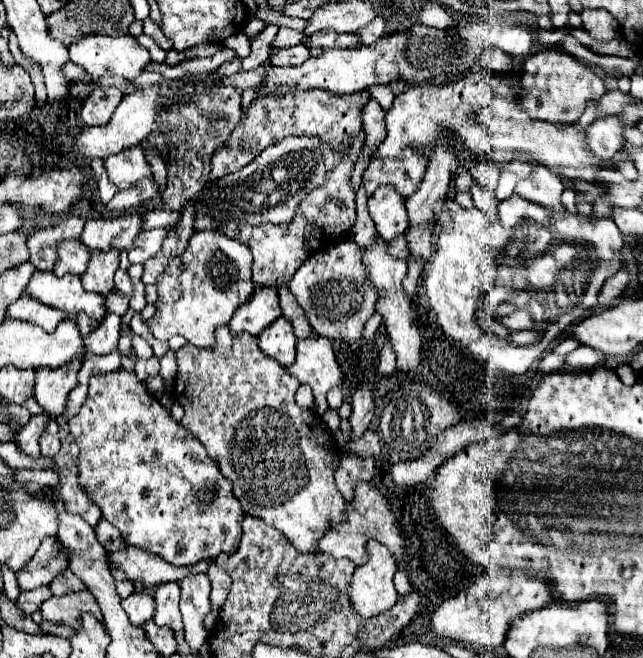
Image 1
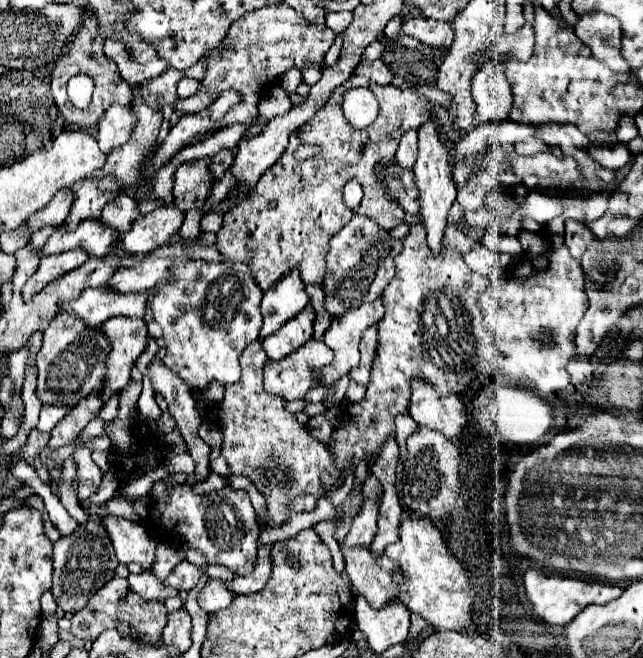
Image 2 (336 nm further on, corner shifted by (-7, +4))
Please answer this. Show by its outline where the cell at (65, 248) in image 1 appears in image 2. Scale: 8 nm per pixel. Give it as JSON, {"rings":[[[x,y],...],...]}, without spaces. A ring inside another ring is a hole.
{"rings":[[[165,245],[157,247],[157,251],[149,251],[149,255],[133,255],[135,265],[117,269],[107,283],[107,289],[119,293],[145,291],[161,287],[169,279],[169,267],[175,263],[185,263],[187,259],[205,259],[205,261],[221,261],[221,253],[215,245],[197,247],[197,245]]]}

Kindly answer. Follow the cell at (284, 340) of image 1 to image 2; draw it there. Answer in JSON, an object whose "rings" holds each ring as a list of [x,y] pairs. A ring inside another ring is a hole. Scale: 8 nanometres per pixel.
{"rings":[[[307,305],[299,315],[289,319],[279,331],[269,335],[263,341],[263,349],[269,355],[269,359],[279,361],[287,357],[289,353],[297,351],[303,343],[307,343],[313,335],[313,307]]]}

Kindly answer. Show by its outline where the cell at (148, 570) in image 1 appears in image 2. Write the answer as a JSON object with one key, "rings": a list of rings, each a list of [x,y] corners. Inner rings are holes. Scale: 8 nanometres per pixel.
{"rings":[[[263,545],[263,547],[259,547],[259,553],[257,553],[257,561],[255,561],[253,571],[249,575],[231,579],[229,581],[229,589],[233,593],[243,593],[243,595],[261,591],[267,585],[269,575],[271,575],[271,547],[269,545]]]}

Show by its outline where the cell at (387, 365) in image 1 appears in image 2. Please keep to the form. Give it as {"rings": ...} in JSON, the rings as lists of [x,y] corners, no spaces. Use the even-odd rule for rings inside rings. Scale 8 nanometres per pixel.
{"rings":[[[409,413],[399,415],[395,419],[395,435],[397,435],[397,443],[399,447],[405,447],[405,439],[417,431],[417,423],[413,423],[413,417]]]}

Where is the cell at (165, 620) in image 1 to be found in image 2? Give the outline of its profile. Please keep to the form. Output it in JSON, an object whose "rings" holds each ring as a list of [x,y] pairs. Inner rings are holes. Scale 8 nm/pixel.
{"rings":[[[183,561],[183,563],[179,563],[173,569],[173,573],[167,577],[165,585],[175,587],[175,589],[183,589],[183,591],[189,591],[189,589],[193,589],[197,585],[199,577],[201,577],[201,571],[195,565],[191,565],[189,561]]]}

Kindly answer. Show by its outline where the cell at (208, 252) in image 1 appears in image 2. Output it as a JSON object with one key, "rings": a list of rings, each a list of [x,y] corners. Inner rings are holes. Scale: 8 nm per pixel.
{"rings":[[[189,263],[185,267],[173,267],[173,279],[169,279],[169,283],[165,283],[165,287],[159,287],[153,295],[153,301],[151,301],[151,311],[153,311],[153,319],[163,327],[163,339],[167,343],[167,355],[165,355],[165,365],[169,369],[173,369],[181,379],[187,381],[187,385],[191,387],[191,391],[195,389],[203,389],[207,387],[211,381],[221,381],[223,385],[229,385],[229,383],[235,383],[239,381],[239,375],[241,375],[241,365],[239,365],[239,357],[243,353],[243,349],[255,341],[259,337],[259,331],[261,331],[261,325],[263,325],[263,315],[261,315],[261,297],[263,297],[263,291],[261,287],[257,285],[253,273],[251,273],[251,265],[249,263],[233,263],[233,265],[223,265],[223,263]]]}

